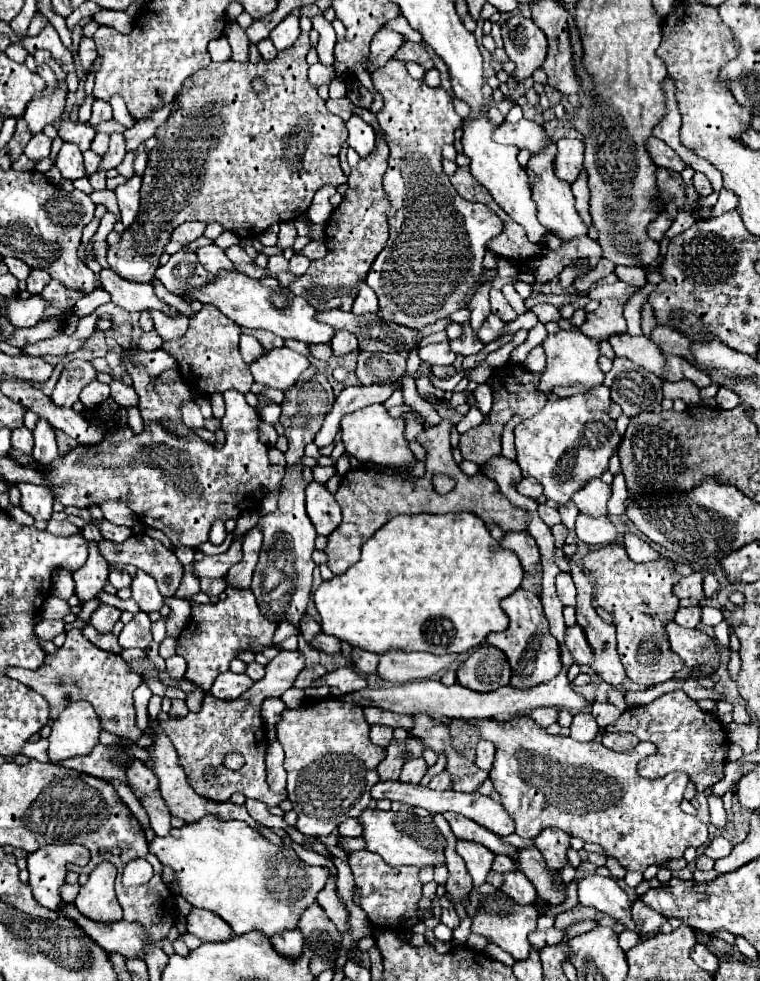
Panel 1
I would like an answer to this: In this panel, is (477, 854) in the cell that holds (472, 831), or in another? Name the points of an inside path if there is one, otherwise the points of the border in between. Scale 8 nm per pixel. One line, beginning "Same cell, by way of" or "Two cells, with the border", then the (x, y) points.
Two cells, with the border (457, 840), (476, 841), (476, 843), (485, 845), (488, 849), (490, 849), (492, 853), (495, 854)

